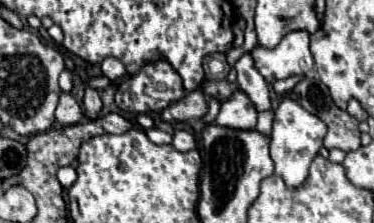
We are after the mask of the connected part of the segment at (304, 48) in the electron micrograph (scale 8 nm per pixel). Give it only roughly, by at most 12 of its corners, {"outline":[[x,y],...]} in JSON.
{"outline":[[307,30],[251,56],[267,82],[313,70]]}

